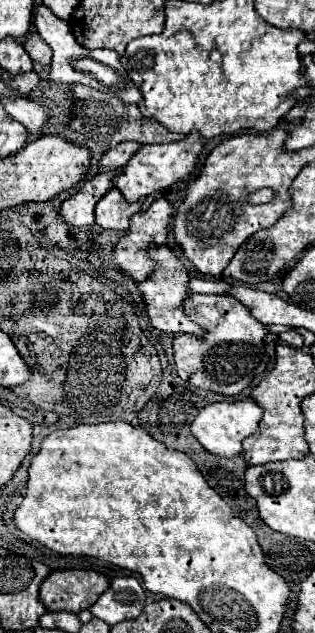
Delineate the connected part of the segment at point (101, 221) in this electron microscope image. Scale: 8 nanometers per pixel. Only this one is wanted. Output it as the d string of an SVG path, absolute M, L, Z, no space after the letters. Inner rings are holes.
M111 188L111 192L107 192L95 206L95 224L101 228L127 230L133 212L137 212L137 204L127 204L121 192Z

